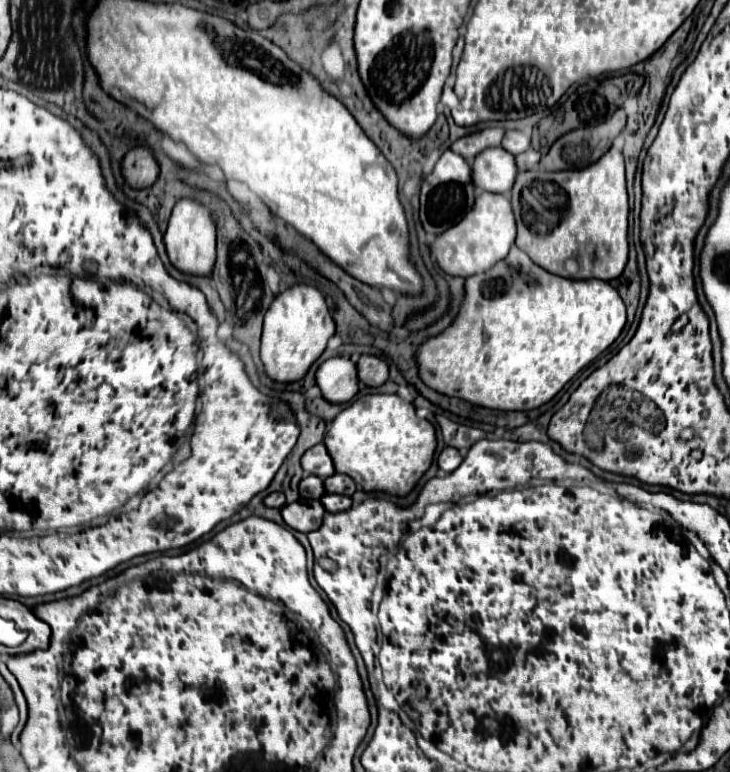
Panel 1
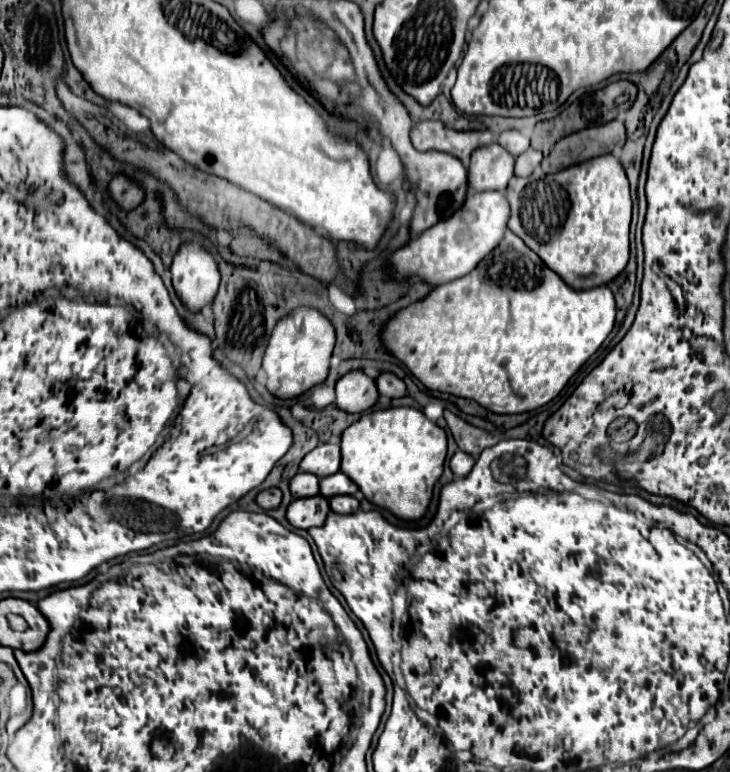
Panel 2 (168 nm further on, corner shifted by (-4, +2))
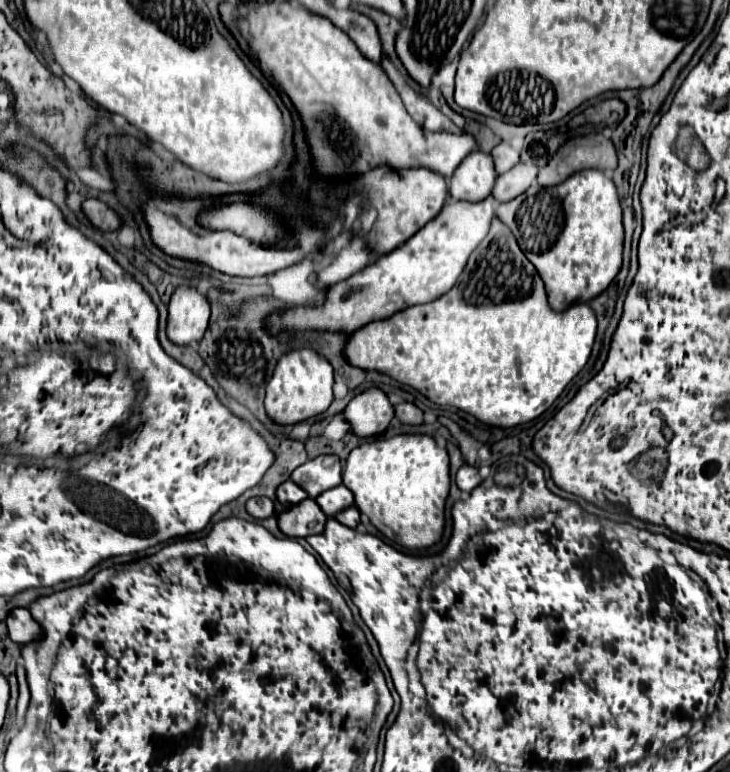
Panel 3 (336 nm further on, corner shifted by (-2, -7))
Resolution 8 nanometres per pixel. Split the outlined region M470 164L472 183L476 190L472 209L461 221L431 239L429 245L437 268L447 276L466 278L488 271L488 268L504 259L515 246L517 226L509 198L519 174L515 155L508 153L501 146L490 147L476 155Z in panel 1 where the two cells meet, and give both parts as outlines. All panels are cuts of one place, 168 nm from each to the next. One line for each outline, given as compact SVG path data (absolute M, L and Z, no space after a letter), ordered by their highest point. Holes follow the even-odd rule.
M501 146L490 147L476 155L470 164L472 183L476 191L507 196L511 194L513 183L519 174L515 155Z
M477 190L472 209L461 221L431 239L429 251L443 275L466 278L488 271L493 264L504 259L515 246L516 234L515 215L509 196Z

